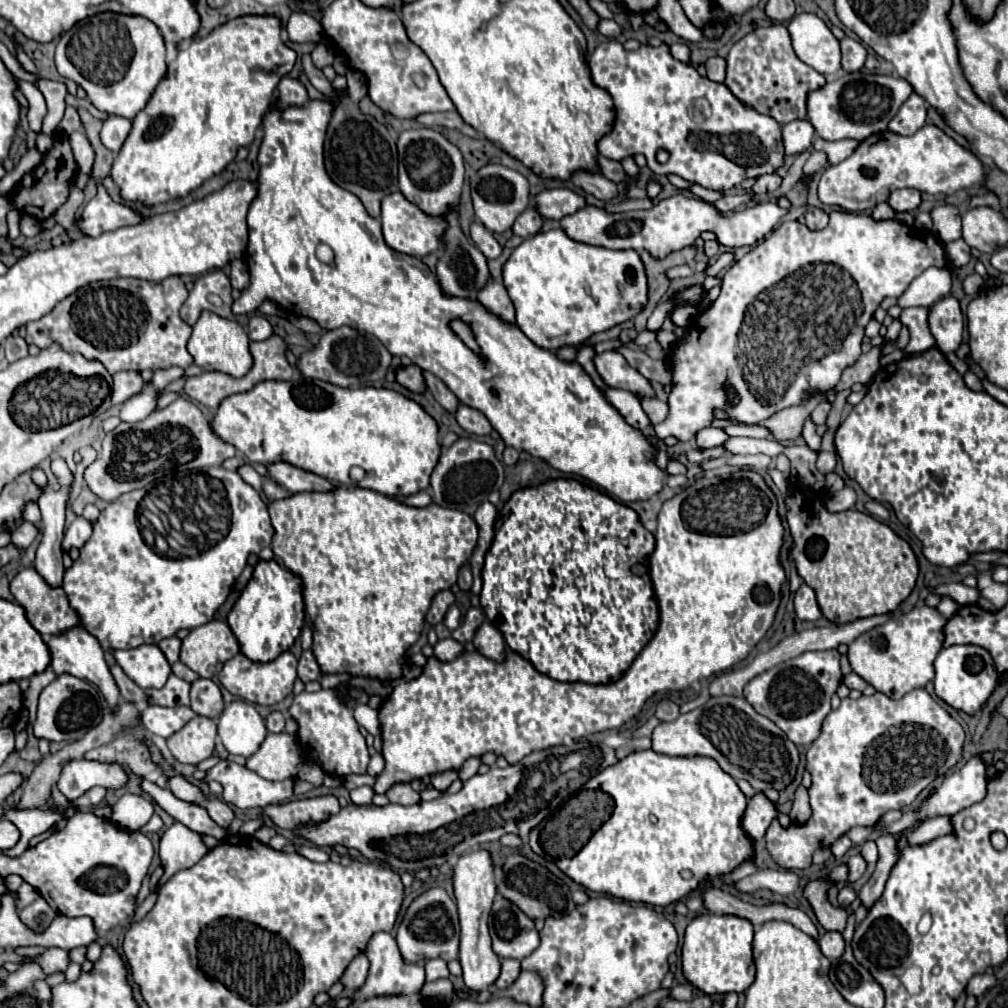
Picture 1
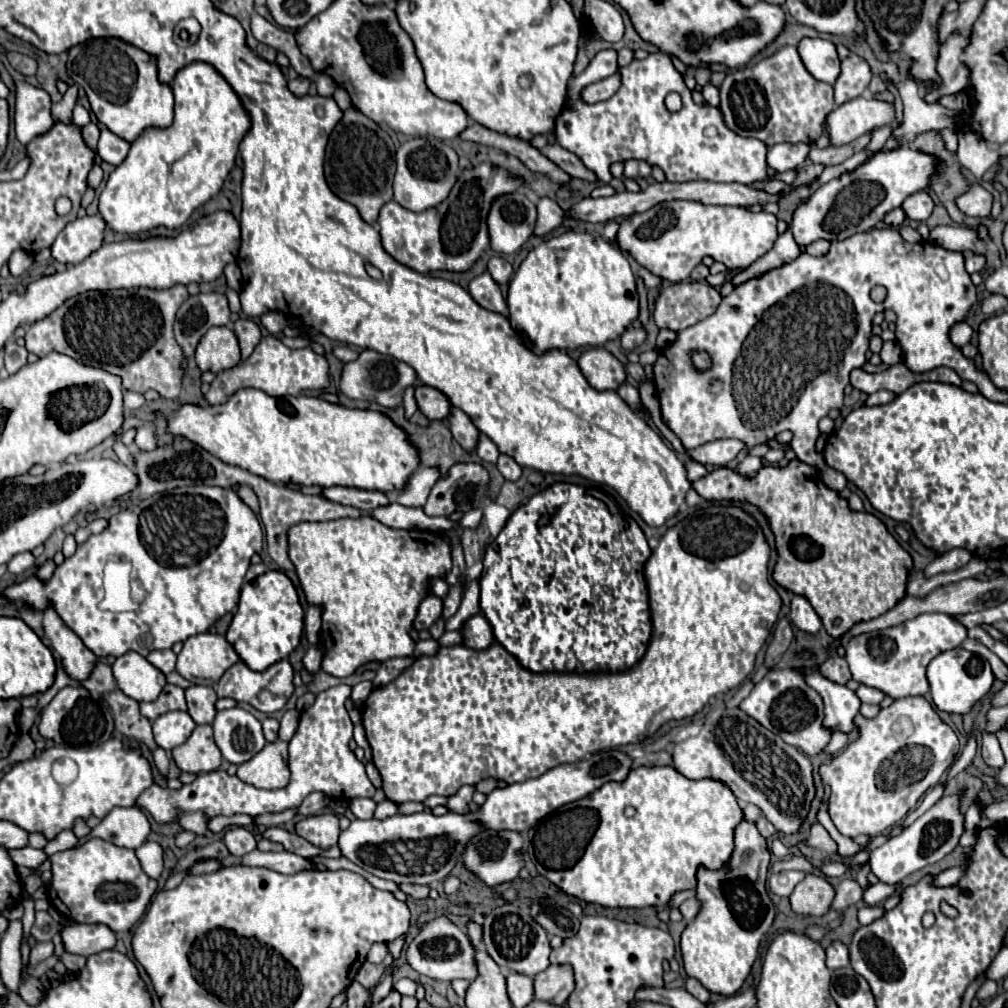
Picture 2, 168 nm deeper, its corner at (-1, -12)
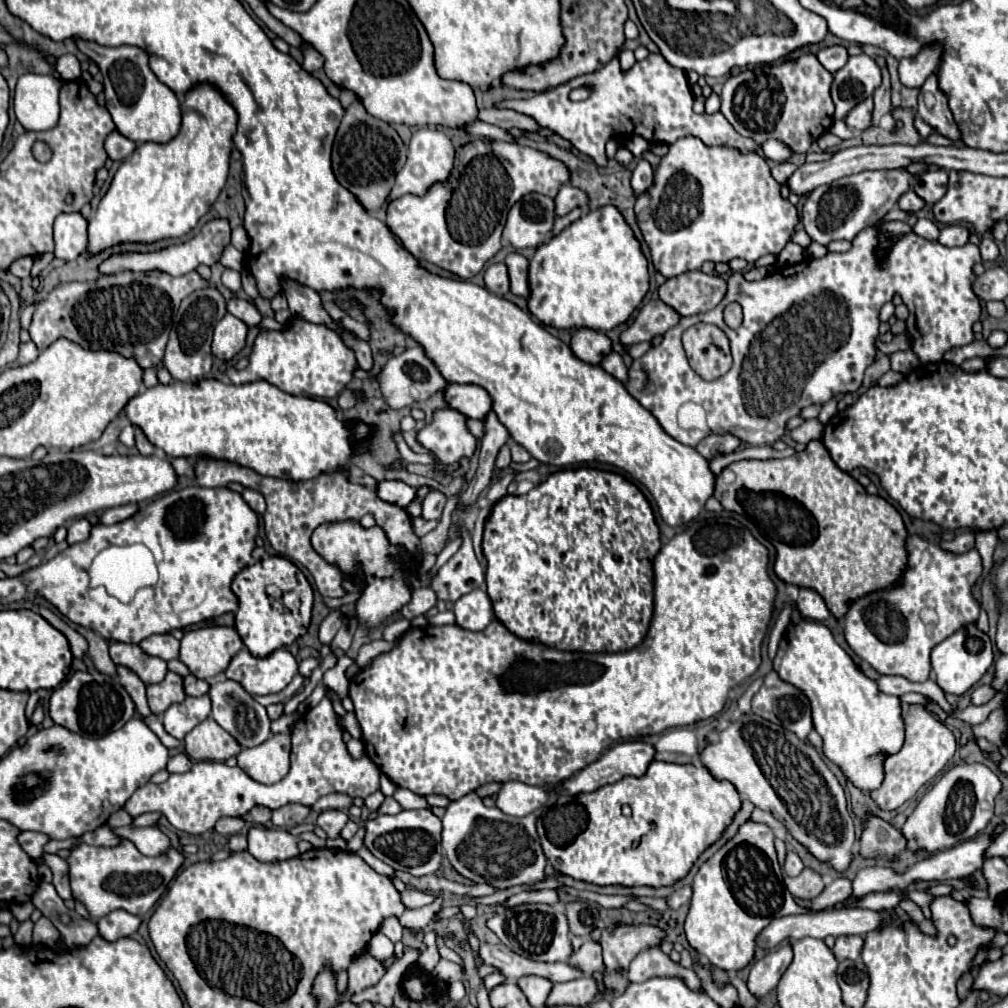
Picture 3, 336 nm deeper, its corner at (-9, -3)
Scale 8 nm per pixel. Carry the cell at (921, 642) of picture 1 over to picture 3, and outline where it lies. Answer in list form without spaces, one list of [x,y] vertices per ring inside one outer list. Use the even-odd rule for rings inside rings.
[[[909,535],[905,541],[907,567],[891,589],[873,591],[855,599],[843,617],[845,639],[849,647],[881,675],[901,675],[911,681],[929,677],[929,653],[939,639],[947,639],[955,627],[975,623],[981,611],[973,597],[973,585],[983,573],[977,549],[951,553],[921,535]]]

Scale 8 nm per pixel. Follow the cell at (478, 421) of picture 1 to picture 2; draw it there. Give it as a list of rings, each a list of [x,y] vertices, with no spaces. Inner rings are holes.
[[[479,434],[479,442],[477,442],[475,452],[477,452],[477,456],[479,456],[481,460],[485,460],[485,462],[493,462],[493,464],[495,464],[495,460],[497,460],[497,456],[499,456],[497,446],[495,446],[485,434]]]

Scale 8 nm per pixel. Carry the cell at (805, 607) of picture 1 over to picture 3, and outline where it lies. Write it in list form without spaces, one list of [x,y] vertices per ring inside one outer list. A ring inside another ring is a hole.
[[[799,589],[797,609],[801,611],[803,617],[813,619],[813,621],[825,621],[831,615],[823,597],[813,589]]]

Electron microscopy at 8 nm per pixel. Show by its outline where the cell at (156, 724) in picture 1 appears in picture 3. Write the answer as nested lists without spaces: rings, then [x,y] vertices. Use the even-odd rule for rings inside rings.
[[[209,695],[187,697],[183,703],[171,705],[163,713],[163,725],[165,725],[167,733],[171,733],[177,739],[183,739],[195,725],[199,725],[203,719],[207,719],[209,713],[211,713]]]

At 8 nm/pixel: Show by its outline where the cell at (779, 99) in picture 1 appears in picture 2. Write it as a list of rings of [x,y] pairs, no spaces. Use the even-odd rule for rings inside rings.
[[[783,46],[773,56],[751,68],[727,72],[721,84],[721,112],[727,126],[739,136],[759,138],[767,146],[779,142],[815,142],[823,132],[823,120],[835,108],[833,86],[815,80],[799,60],[795,46]]]

